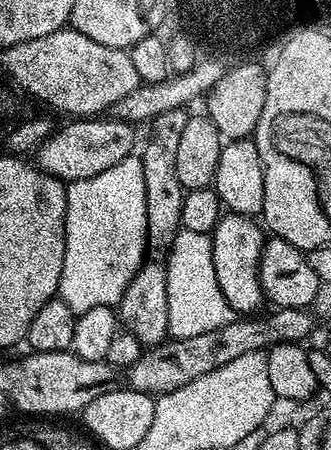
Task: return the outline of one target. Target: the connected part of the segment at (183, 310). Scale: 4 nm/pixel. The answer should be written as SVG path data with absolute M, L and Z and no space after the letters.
M182 229L177 231L168 247L169 258L164 259L165 283L167 284L167 330L173 338L199 336L203 332L223 328L223 324L234 321L234 308L231 304L227 304L219 288L219 280L215 280L215 260L211 260L212 247L213 239L210 235Z

